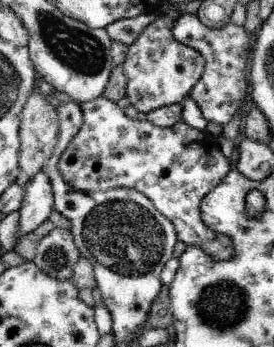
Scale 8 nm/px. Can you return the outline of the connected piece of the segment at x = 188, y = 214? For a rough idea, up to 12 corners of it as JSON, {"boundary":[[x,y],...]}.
{"boundary":[[102,95],[57,168],[83,192],[138,190],[214,261],[201,218],[230,173],[217,139],[128,118]]}

